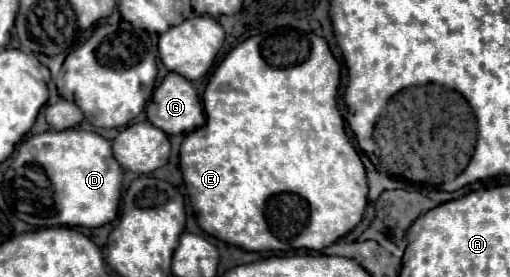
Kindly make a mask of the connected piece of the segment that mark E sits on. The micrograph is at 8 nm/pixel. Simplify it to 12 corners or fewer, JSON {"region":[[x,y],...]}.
{"region":[[245,39],[179,167],[205,233],[321,251],[367,177],[327,41]]}

